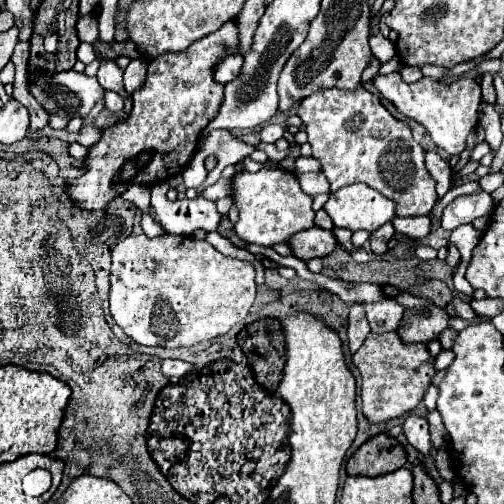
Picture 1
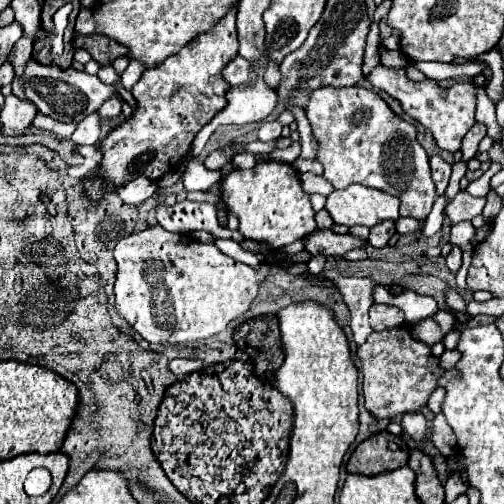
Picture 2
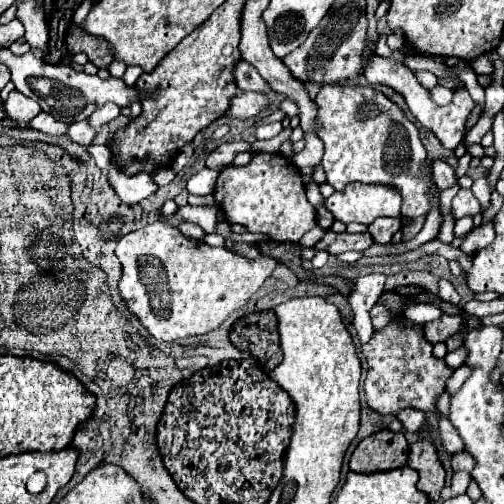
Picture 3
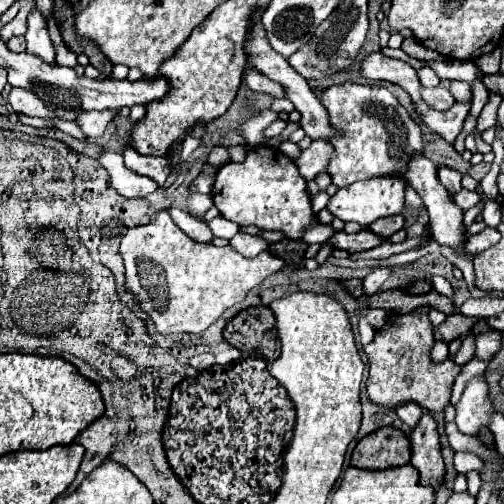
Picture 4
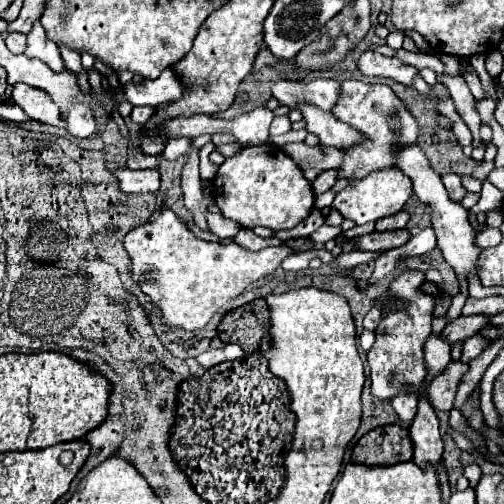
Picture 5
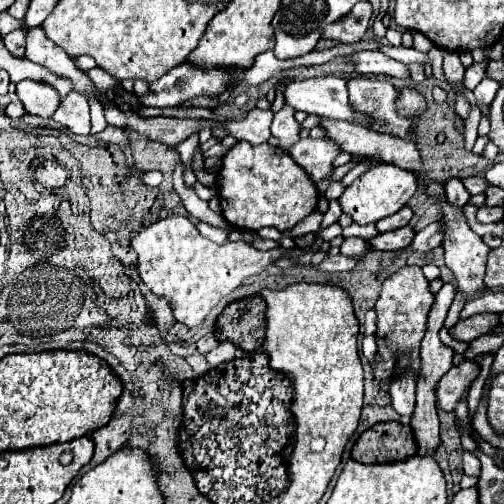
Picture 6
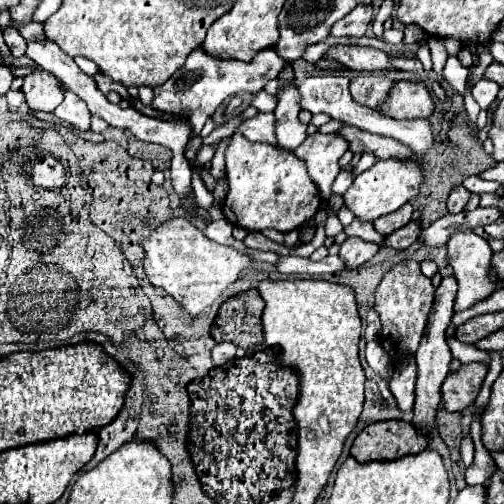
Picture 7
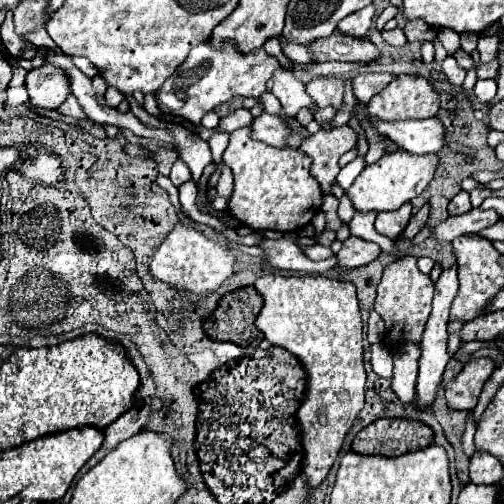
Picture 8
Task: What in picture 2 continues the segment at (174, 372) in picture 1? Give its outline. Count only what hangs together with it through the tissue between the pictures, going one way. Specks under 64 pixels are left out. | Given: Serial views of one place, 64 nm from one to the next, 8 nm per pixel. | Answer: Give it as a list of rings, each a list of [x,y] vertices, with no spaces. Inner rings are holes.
[[[176,358],[176,360],[170,360],[170,370],[182,378],[182,376],[188,376],[190,372],[196,372],[204,366],[202,360],[186,360],[186,358]]]

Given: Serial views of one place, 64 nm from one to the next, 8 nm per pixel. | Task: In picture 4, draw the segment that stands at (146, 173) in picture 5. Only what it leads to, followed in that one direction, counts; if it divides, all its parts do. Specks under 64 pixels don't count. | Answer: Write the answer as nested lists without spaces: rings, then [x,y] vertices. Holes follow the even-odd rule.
[[[104,152],[100,156],[100,164],[108,170],[110,178],[112,178],[112,186],[126,198],[144,198],[146,194],[154,192],[158,188],[158,184],[148,178],[148,176],[140,176],[132,170],[128,170],[122,162],[122,156],[116,152]]]

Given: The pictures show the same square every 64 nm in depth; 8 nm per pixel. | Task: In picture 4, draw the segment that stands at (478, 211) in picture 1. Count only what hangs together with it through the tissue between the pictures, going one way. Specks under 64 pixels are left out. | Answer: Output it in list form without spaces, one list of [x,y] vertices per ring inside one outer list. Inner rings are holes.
[[[462,190],[460,194],[454,196],[454,200],[456,200],[456,204],[458,204],[462,210],[468,210],[468,208],[472,208],[472,206],[476,206],[476,204],[480,202],[480,196],[478,196],[478,192]]]

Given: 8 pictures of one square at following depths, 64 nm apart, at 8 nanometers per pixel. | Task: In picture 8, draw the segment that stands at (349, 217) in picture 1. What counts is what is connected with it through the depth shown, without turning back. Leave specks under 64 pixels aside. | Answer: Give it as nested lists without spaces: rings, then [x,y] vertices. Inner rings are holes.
[[[396,150],[392,154],[386,152],[378,162],[374,162],[374,164],[364,168],[364,172],[354,180],[354,184],[350,186],[350,190],[346,194],[352,200],[354,208],[360,210],[360,212],[368,212],[368,210],[374,210],[374,212],[398,210],[402,204],[406,204],[412,198],[422,194],[422,190],[434,178],[438,162],[440,162],[438,154],[416,156],[416,154],[404,152],[404,150]]]

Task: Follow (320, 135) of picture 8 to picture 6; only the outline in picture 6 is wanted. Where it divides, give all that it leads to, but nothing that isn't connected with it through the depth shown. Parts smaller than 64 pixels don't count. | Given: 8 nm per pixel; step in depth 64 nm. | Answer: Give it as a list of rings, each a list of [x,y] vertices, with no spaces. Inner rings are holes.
[[[310,136],[300,140],[288,150],[288,154],[308,172],[314,184],[320,184],[326,178],[330,178],[334,170],[332,162],[340,152],[342,152],[340,146],[330,138],[310,138]]]

